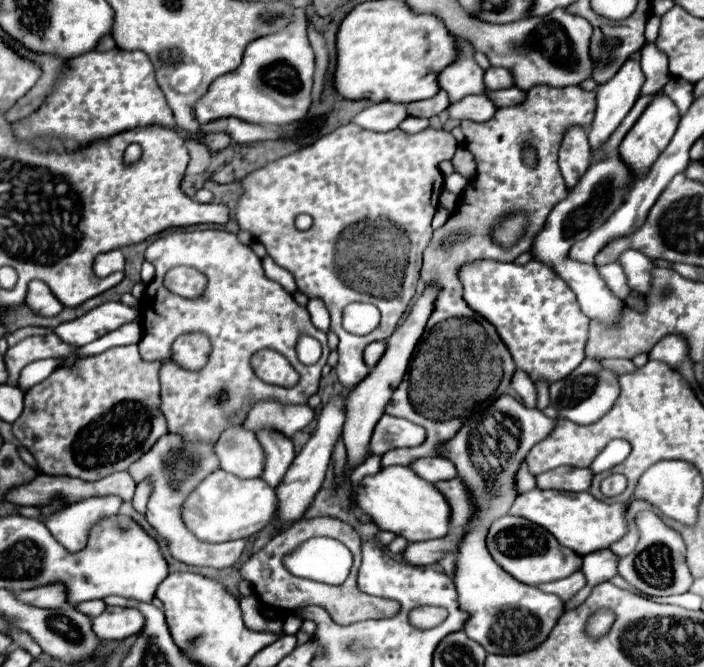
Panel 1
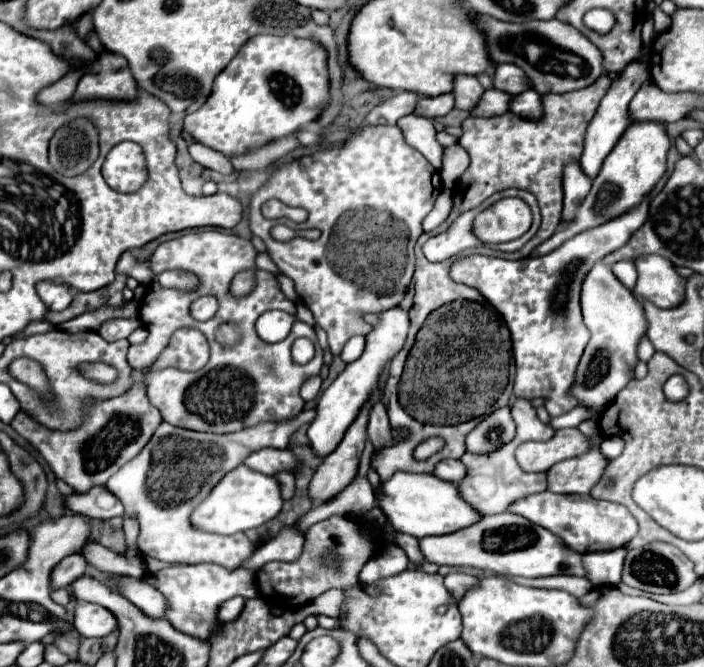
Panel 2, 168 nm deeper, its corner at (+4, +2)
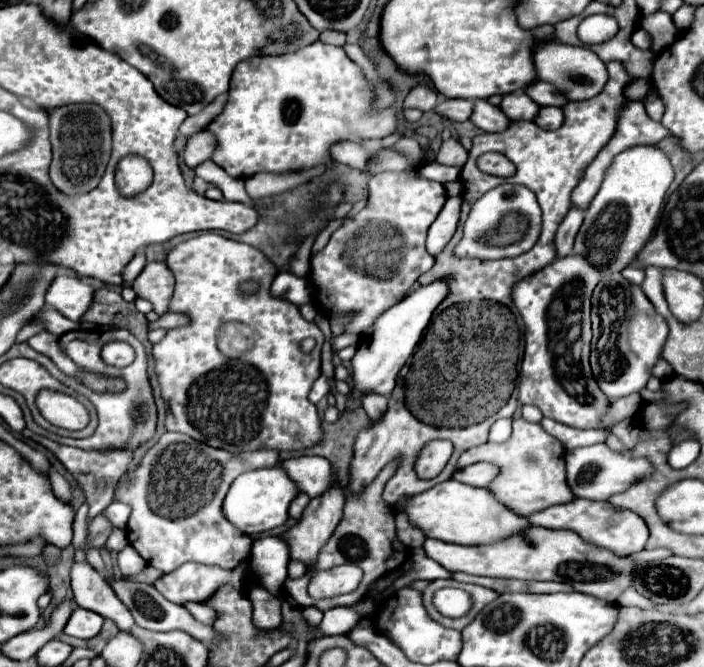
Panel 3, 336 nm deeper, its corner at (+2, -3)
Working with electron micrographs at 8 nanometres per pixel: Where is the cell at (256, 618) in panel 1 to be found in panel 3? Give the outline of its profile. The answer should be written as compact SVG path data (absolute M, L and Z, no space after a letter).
M186 603L184 607L204 625L214 625L214 619L218 617L218 613L212 611L212 607L204 605L204 603Z

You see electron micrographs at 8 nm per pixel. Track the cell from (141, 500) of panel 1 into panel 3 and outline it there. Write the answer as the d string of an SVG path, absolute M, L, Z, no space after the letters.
M128 545L118 553L118 567L124 577L130 577L130 575L142 573L142 569L146 567L146 561L138 555L138 551L132 545Z

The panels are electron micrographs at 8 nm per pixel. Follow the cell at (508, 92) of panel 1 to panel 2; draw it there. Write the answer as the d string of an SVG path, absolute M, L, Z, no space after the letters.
M526 90L524 94L514 96L510 110L522 118L532 118L532 120L540 120L542 112L544 112L540 94L536 94L536 90Z

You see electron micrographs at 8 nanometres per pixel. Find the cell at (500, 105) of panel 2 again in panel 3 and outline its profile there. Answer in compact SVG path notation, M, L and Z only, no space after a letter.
M516 91L516 93L508 93L504 95L502 103L500 103L500 109L504 111L504 115L512 121L518 121L518 119L534 119L534 115L538 113L538 103L530 101L530 97L522 91Z

